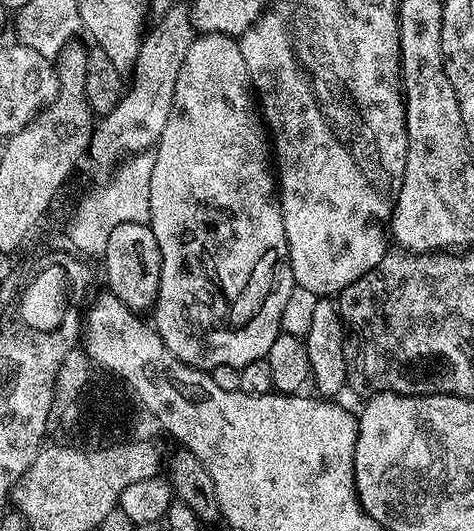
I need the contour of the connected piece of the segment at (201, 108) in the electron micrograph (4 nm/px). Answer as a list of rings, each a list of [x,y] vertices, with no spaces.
[[[198,33],[194,37],[191,48],[187,48],[187,54],[183,56],[183,66],[179,68],[179,74],[175,76],[175,96],[171,104],[171,112],[167,116],[167,124],[163,124],[163,132],[155,151],[154,168],[151,171],[149,184],[150,218],[148,223],[155,232],[155,240],[159,240],[161,275],[157,305],[151,311],[152,325],[163,340],[163,344],[167,344],[167,348],[176,358],[206,372],[212,371],[215,366],[240,368],[251,364],[251,360],[266,357],[271,344],[275,344],[277,335],[282,333],[283,307],[287,305],[287,296],[291,296],[295,283],[289,267],[279,191],[275,185],[274,171],[271,169],[271,142],[267,137],[263,119],[255,109],[255,91],[249,81],[247,60],[243,60],[241,43],[236,37],[229,34],[203,33]]]

